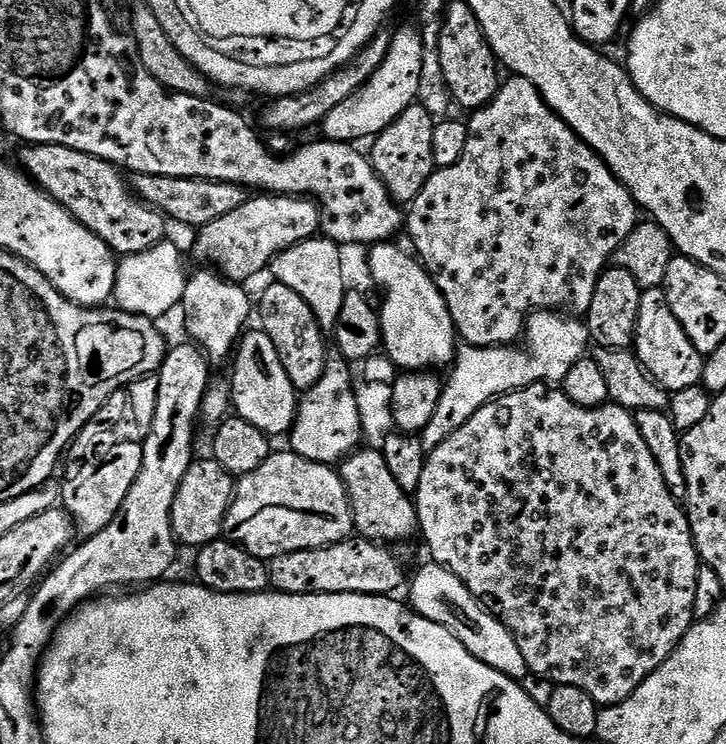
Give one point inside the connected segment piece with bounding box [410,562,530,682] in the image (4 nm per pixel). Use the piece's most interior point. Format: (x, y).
(436, 594)

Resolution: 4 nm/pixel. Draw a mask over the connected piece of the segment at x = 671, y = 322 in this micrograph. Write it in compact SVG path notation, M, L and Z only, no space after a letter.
M663 287L646 288L640 293L634 351L640 365L669 394L686 390L703 381L705 357L694 346L694 342L686 338L682 322L674 318L674 310L670 310L670 302L666 302Z

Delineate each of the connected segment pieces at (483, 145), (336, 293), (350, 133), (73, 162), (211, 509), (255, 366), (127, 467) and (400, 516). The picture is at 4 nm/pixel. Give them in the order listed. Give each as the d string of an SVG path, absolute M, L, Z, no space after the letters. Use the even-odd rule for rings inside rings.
M498 94L486 107L475 109L471 116L472 120L467 121L468 141L462 158L458 158L454 166L433 171L426 186L422 186L418 198L414 198L407 209L406 233L412 239L411 247L415 255L438 286L442 298L446 298L457 337L465 345L474 348L503 348L515 345L519 341L516 339L525 335L528 317L535 311L567 310L572 314L587 314L598 286L598 278L609 267L618 246L630 238L637 226L638 205L627 186L608 169L604 159L571 126L563 123L545 100L503 100L503 95Z
M313 238L290 246L286 251L278 253L272 259L270 265L270 272L276 275L273 276L275 283L290 286L290 290L294 290L294 294L298 294L302 298L302 302L306 302L306 306L310 306L310 310L314 310L314 318L320 323L320 327L325 330L335 329L338 314L342 314L342 302L344 301L346 285L344 285L344 260L340 257L340 252L342 252L341 245L334 243L332 240Z
M417 25L402 26L392 32L390 49L382 66L374 72L374 77L360 90L346 98L333 109L320 125L323 137L340 143L361 143L372 140L383 133L401 116L403 110L417 103L423 67L423 40Z
M30 144L21 149L19 167L50 198L54 198L54 202L61 204L74 219L82 222L86 230L102 238L102 242L106 242L117 257L142 254L165 239L166 218L132 191L125 173L115 164L82 154L82 150L70 150L70 146Z
M211 458L193 459L192 465L186 470L186 474L182 478L182 482L178 486L178 494L174 494L174 506L172 507L172 529L176 535L177 545L184 544L191 550L199 550L205 548L210 542L221 539L224 531L224 519L232 505L232 497L234 495L234 478L226 470L222 470L222 466L218 466L218 462Z
M262 330L255 331L245 331L236 346L234 359L231 361L230 404L235 415L265 432L269 438L287 437L296 421L298 390L290 382L290 374L286 374L286 366L282 366L282 358L278 358L274 342L270 342L270 338Z
M97 418L87 424L72 441L66 459L62 464L64 480L60 484L59 503L72 519L75 535L87 538L106 530L110 522L120 513L130 486L142 470L143 447L132 440L123 440L116 428L111 428L104 418Z
M367 446L344 457L339 465L340 481L346 486L346 494L352 511L353 529L365 540L375 540L385 546L397 546L403 540L417 535L420 523L416 513L416 501L398 486L394 474L386 466L383 451Z

